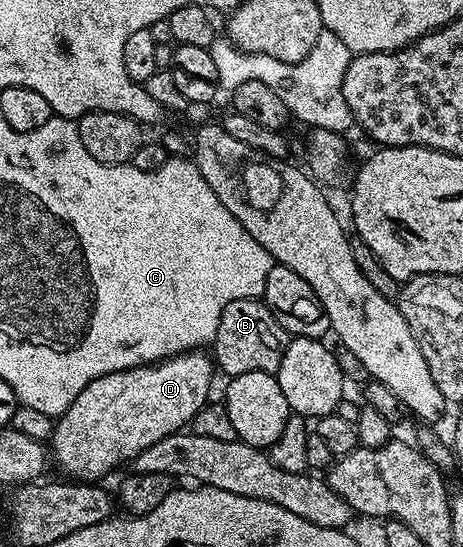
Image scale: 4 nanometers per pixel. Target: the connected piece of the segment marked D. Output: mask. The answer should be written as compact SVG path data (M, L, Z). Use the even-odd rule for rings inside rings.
M189 351L179 353L177 357L167 357L154 365L139 365L94 379L94 383L85 387L82 395L78 395L78 399L74 399L74 403L70 403L68 410L55 422L50 438L51 460L64 472L61 474L65 478L85 483L99 482L104 479L100 477L118 468L123 461L135 462L136 456L146 451L146 447L158 443L158 439L166 439L171 433L179 433L191 426L200 408L209 404L212 373L214 361L207 352Z

